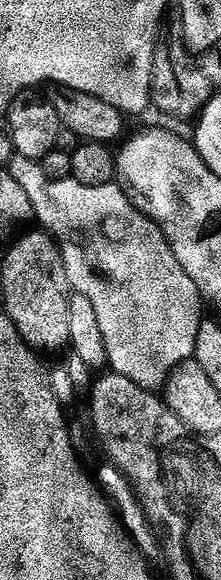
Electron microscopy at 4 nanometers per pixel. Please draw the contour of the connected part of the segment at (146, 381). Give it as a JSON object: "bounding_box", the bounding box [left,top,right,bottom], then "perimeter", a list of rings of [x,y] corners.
{"bounding_box":[25,171,200,390],"perimeter":[[[38,171],[35,172],[34,181],[27,180],[25,187],[28,199],[32,203],[33,216],[43,217],[46,221],[58,221],[57,240],[64,243],[64,248],[70,253],[70,270],[66,273],[90,273],[90,293],[94,293],[92,307],[96,307],[100,335],[104,335],[106,365],[111,370],[123,373],[145,389],[157,390],[165,382],[166,374],[191,356],[192,345],[189,340],[172,339],[154,326],[154,316],[157,313],[178,313],[187,331],[193,330],[200,320],[198,289],[192,279],[188,279],[184,267],[180,267],[158,222],[144,216],[127,199],[126,190],[118,183],[89,185],[80,183],[71,176],[51,179]]]}

